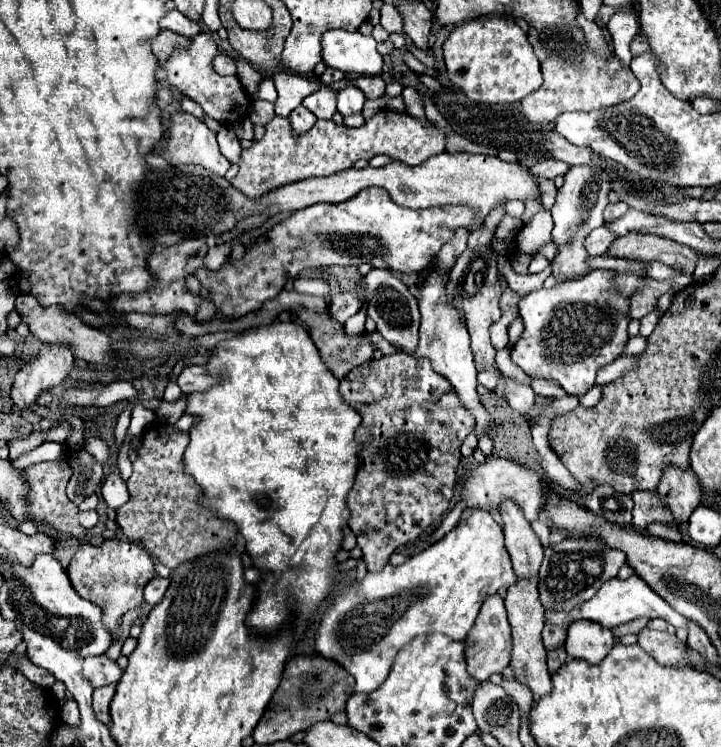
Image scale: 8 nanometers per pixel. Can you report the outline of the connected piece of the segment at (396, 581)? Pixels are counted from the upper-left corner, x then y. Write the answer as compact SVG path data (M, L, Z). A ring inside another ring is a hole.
M475 510L471 516L459 520L459 524L439 542L421 554L411 556L405 564L385 564L381 572L367 574L359 590L349 586L339 590L337 598L331 600L331 606L327 608L317 628L315 648L321 656L339 662L355 678L355 692L373 692L385 682L397 652L407 642L419 634L429 632L441 632L453 640L463 640L471 630L485 598L499 592L499 588L513 586L515 582L517 576L511 568L511 558L503 544L503 528L487 510Z

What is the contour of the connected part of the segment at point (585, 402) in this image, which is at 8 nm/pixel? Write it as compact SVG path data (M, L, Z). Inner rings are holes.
M593 386L587 394L583 394L583 396L579 398L579 404L581 404L583 408L591 408L591 406L595 406L595 404L599 402L599 398L601 398L601 386Z

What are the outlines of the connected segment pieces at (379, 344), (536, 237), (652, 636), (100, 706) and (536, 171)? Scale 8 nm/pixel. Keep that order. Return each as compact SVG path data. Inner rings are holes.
M373 332L373 334L369 334L369 342L377 348L377 350L381 350L383 354L393 354L393 352L397 352L397 350L393 350L393 346L379 334L379 332Z
M541 210L539 214L533 216L529 224L525 224L519 230L516 249L535 254L543 244L551 242L551 230L553 230L553 218L547 210Z
M643 628L639 632L639 646L663 666L667 664L667 666L677 666L677 668L681 668L681 666L695 668L687 660L687 644L677 640L675 634Z
M107 684L107 686L93 690L93 712L95 712L97 720L103 722L105 726L109 726L109 722L111 722L109 704L111 704L113 694L115 694L115 684Z
M543 160L537 166L531 168L533 176L545 176L545 178L555 178L555 176L563 176L569 170L569 166L565 166L565 162L557 162L557 160Z

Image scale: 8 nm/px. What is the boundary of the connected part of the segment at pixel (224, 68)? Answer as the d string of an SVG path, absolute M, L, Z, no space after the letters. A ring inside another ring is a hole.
M217 54L213 58L213 70L221 76L229 76L229 74L235 74L235 60L229 58L229 56L223 56L223 54Z

